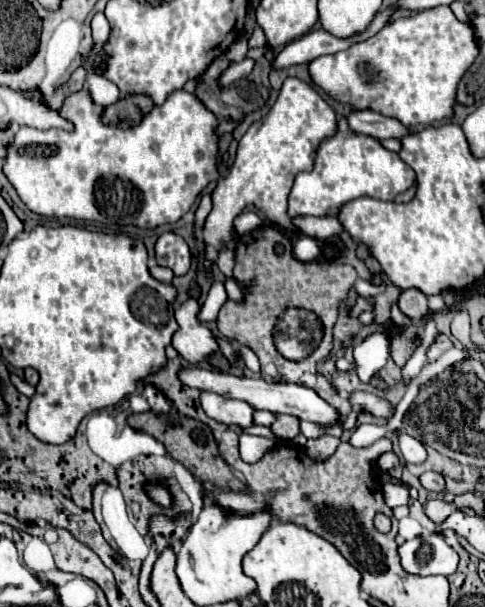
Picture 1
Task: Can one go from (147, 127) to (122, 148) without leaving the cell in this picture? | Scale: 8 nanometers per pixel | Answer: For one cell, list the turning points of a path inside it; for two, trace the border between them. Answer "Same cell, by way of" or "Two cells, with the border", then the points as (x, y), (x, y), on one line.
Same cell, by way of (124, 148)

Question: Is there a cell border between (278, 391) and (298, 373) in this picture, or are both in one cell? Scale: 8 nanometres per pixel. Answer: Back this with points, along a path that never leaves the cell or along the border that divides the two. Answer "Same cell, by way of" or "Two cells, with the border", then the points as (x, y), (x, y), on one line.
Two cells, with the border (262, 376), (272, 382), (291, 382), (313, 388), (328, 404), (334, 405), (334, 408), (340, 410), (341, 422)

